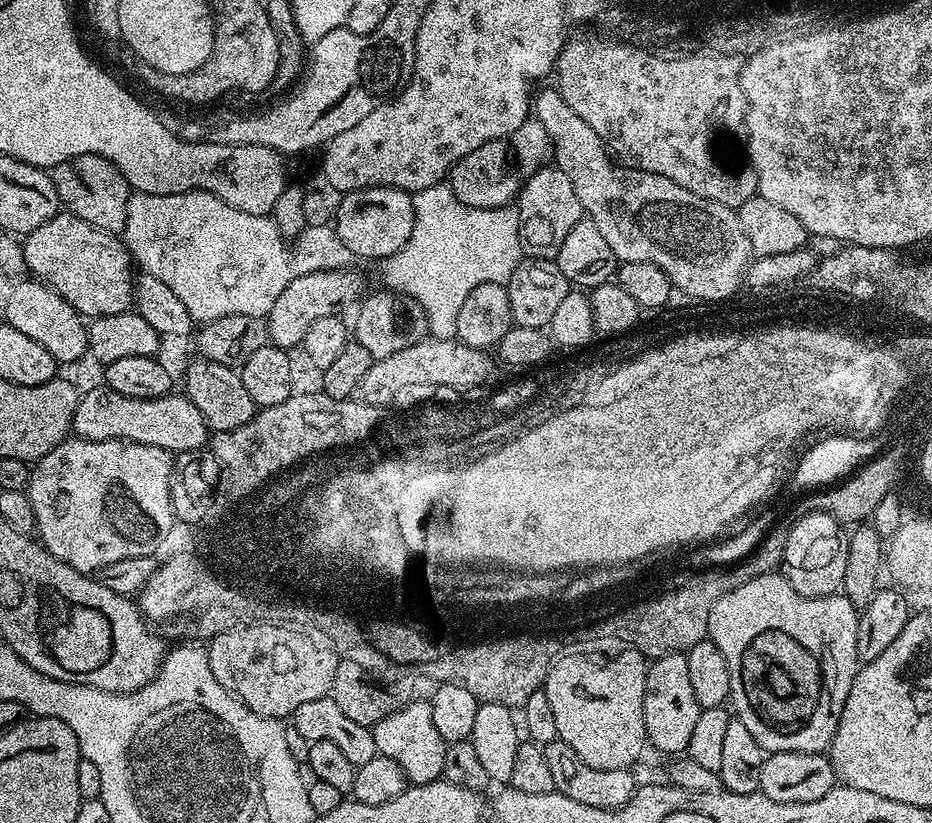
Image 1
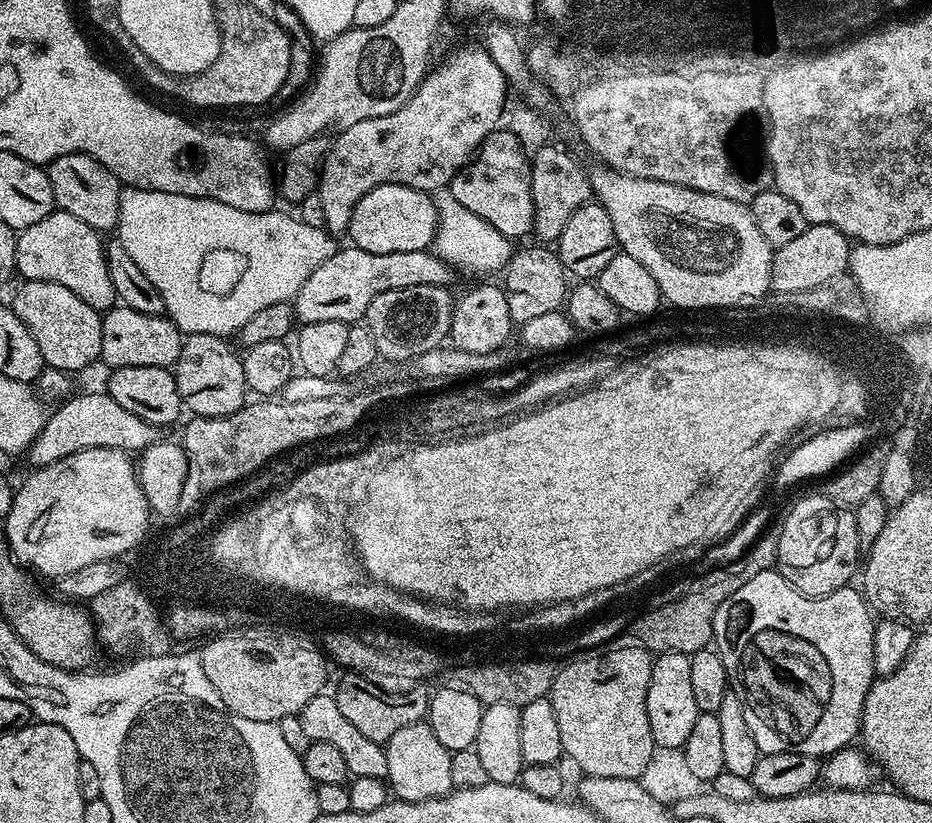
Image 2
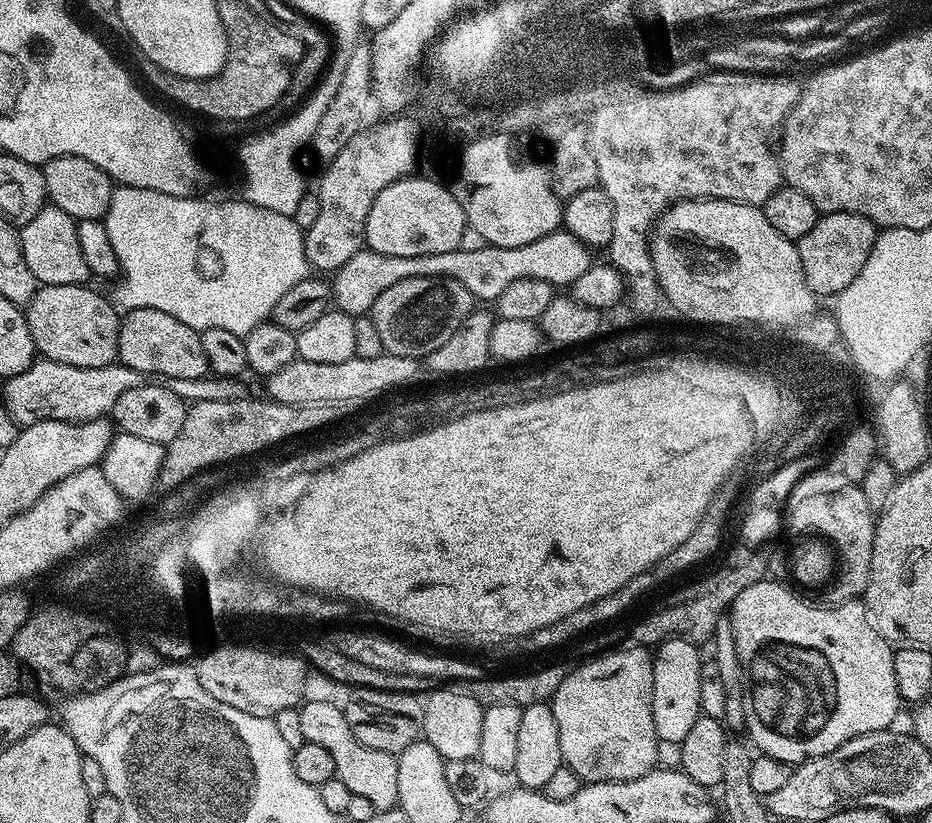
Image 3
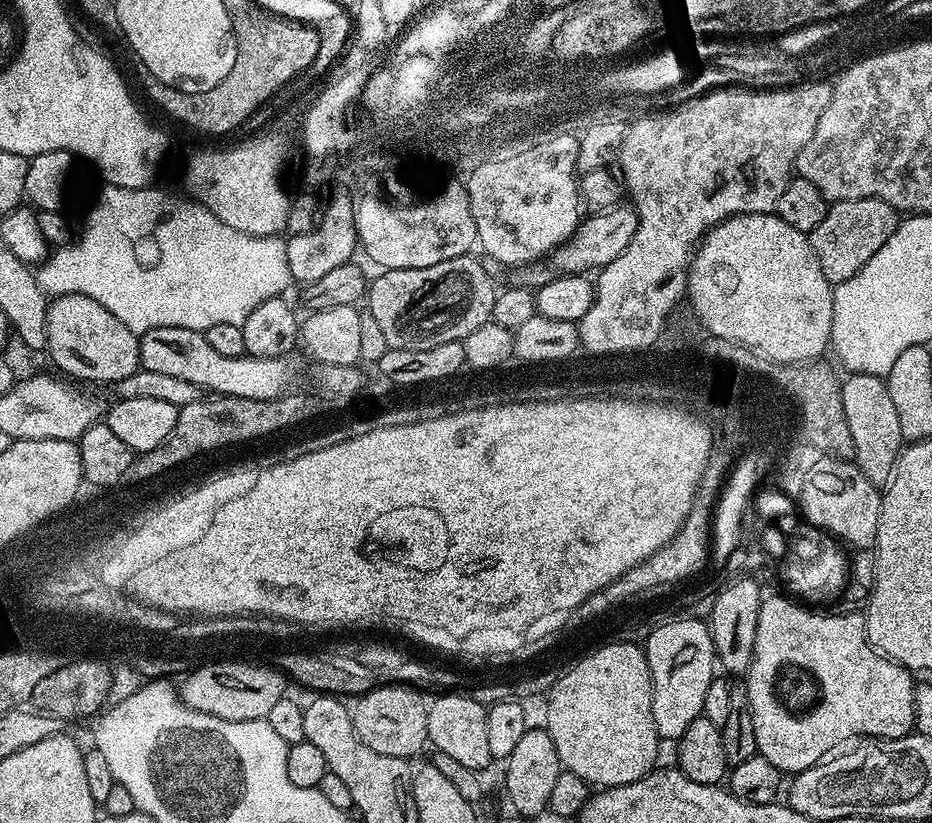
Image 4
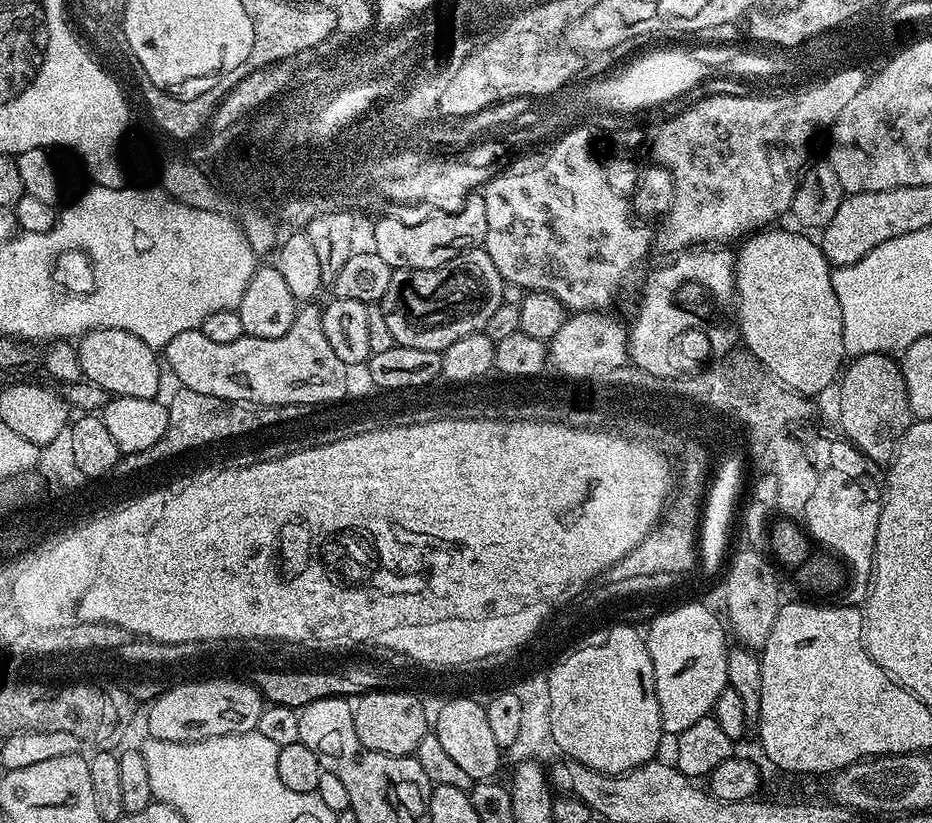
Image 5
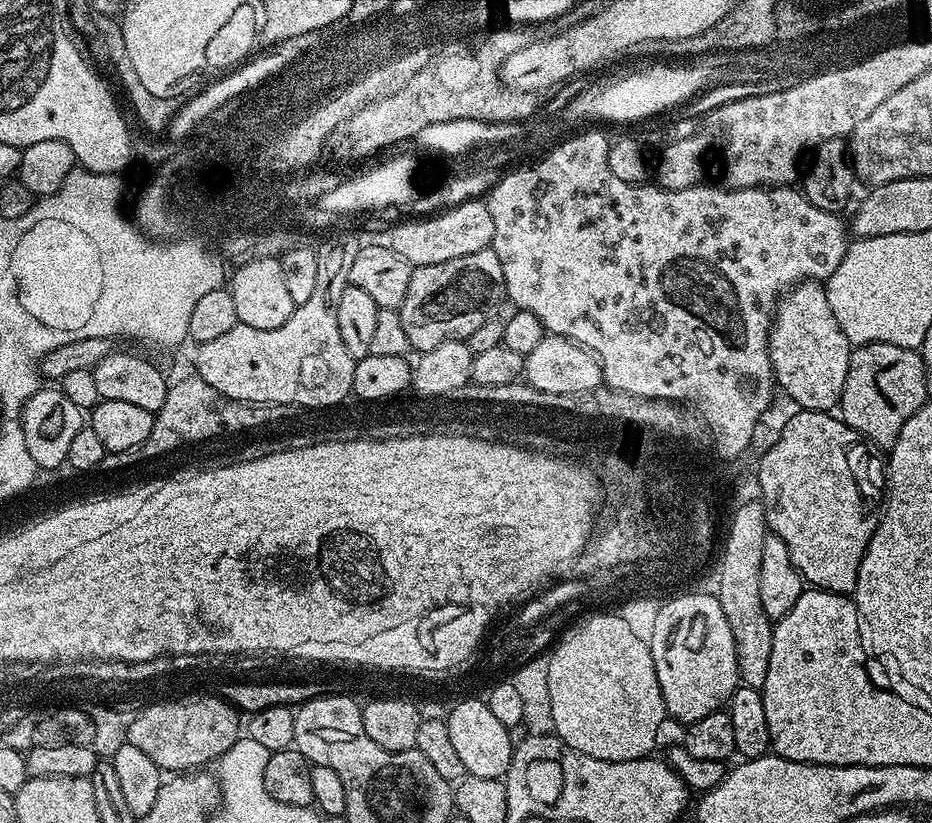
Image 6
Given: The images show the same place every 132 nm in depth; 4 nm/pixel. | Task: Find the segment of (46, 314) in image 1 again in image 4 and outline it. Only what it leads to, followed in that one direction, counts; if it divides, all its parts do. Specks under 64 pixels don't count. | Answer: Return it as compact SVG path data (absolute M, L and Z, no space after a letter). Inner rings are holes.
M86 294L55 297L49 303L46 322L46 356L65 372L60 371L65 377L73 381L93 380L96 384L113 386L120 379L128 378L141 369L140 336L130 331L118 318L114 318L114 314L110 314L102 302L94 302L94 298Z

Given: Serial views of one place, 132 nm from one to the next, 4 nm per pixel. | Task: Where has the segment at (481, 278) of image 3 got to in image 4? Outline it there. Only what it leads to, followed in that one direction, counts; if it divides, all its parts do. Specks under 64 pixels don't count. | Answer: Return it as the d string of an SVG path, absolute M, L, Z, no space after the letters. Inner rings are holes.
M617 206L607 210L597 211L592 217L583 219L574 230L574 234L564 244L559 244L552 253L550 253L550 261L552 260L552 270L547 268L547 263L537 262L534 264L526 264L515 269L517 285L537 289L546 282L550 282L554 273L562 276L575 276L577 274L588 274L593 270L599 270L606 267L610 262L614 262L614 258L618 258L618 254L622 254L622 250L626 250L626 246L630 244L630 238L634 236L634 230L638 230L640 225L640 214L635 207Z

